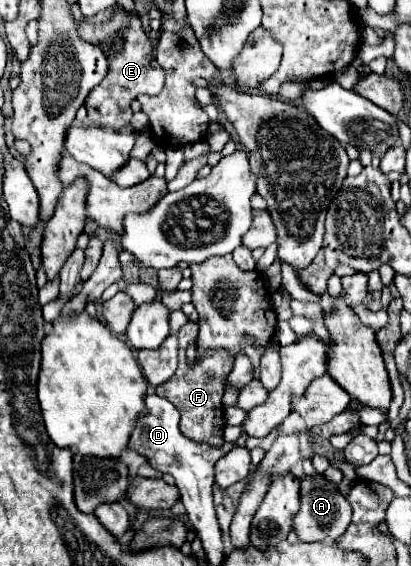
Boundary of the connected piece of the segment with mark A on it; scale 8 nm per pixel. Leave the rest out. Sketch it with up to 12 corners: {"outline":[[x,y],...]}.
{"outline":[[323,474],[301,476],[293,532],[335,544],[351,506]]}

